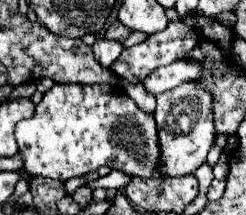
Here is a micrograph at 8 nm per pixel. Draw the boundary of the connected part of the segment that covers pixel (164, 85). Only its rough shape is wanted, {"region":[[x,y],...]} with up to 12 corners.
{"region":[[196,61],[158,67],[144,87],[164,93],[184,81],[204,77]]}

